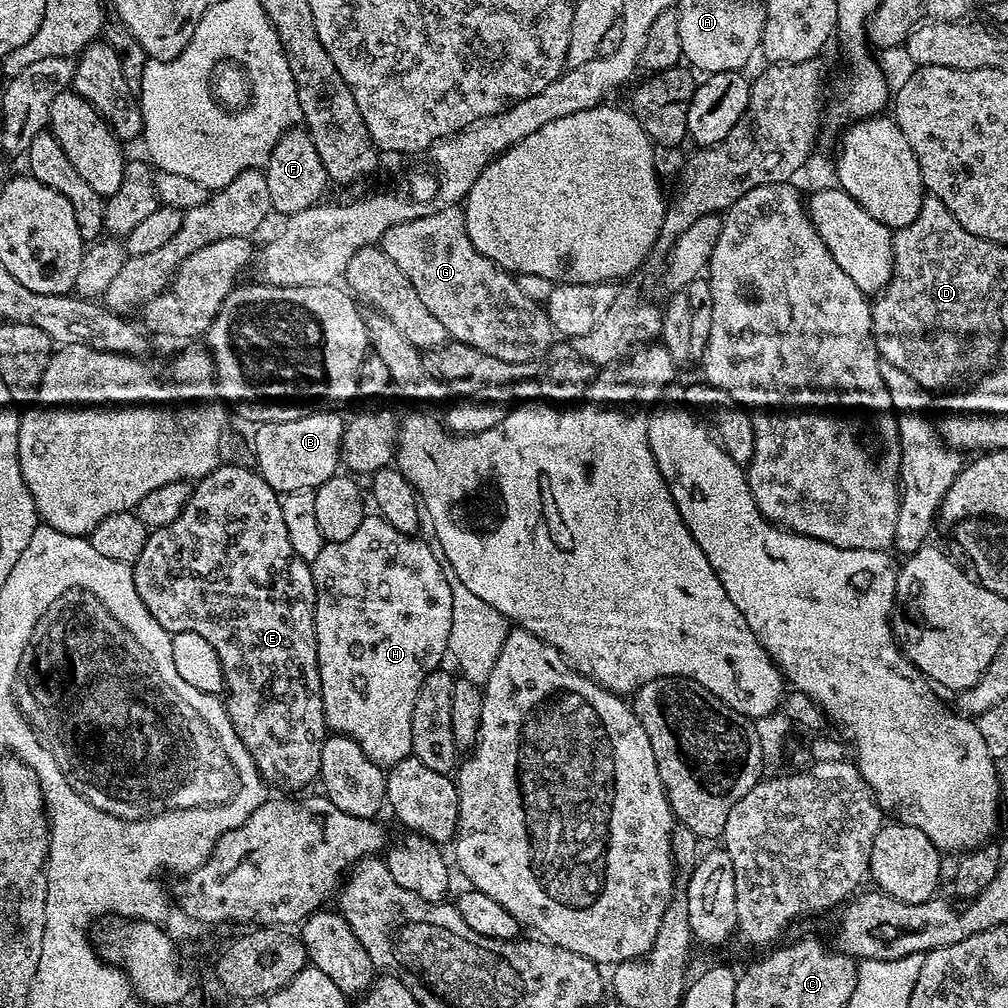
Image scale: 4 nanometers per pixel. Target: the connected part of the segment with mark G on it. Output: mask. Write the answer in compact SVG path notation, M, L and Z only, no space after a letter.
M437 207L429 216L390 226L390 230L386 230L378 244L386 255L398 262L402 274L406 274L414 290L418 290L418 298L426 302L426 310L430 310L430 314L434 314L434 318L442 322L451 339L466 346L474 346L482 350L482 354L502 358L502 362L519 364L539 361L539 356L551 346L554 333L543 303L539 299L535 300L519 284L521 281L513 273L499 268L493 260L476 249L474 242L470 240L470 234L466 232L463 207Z

